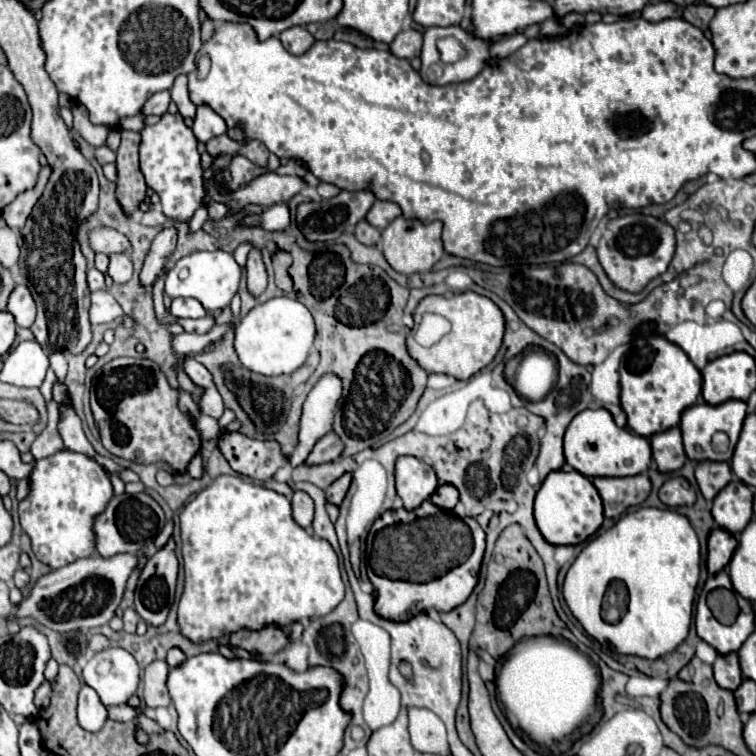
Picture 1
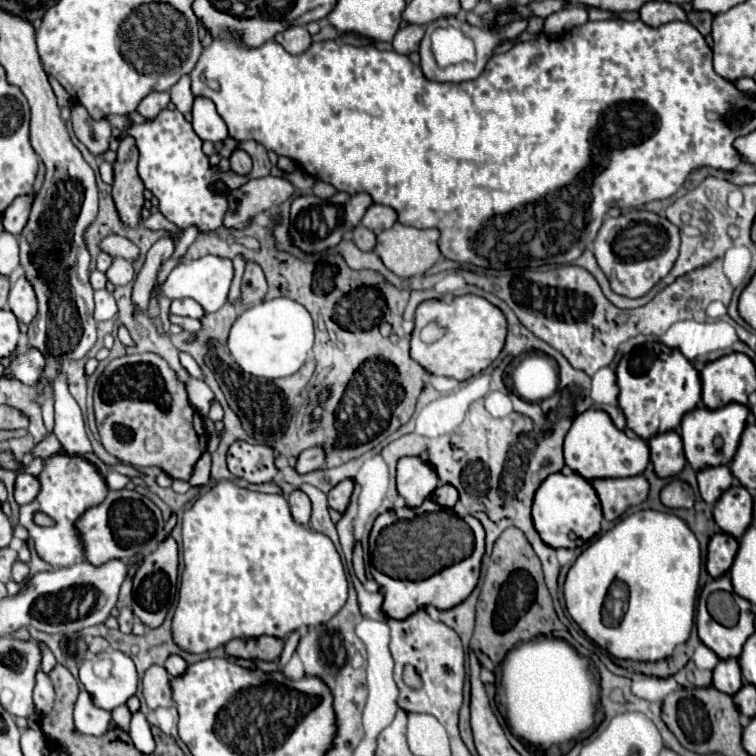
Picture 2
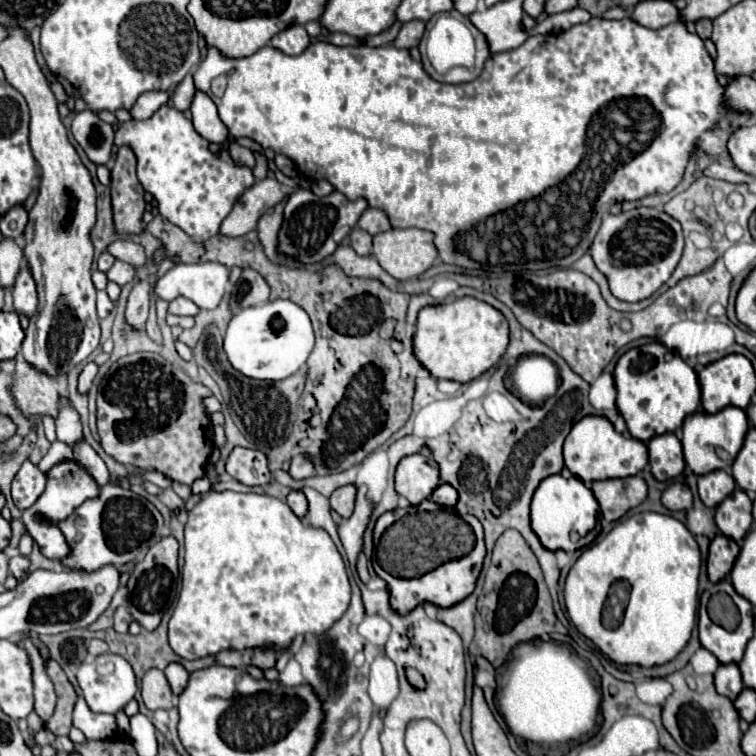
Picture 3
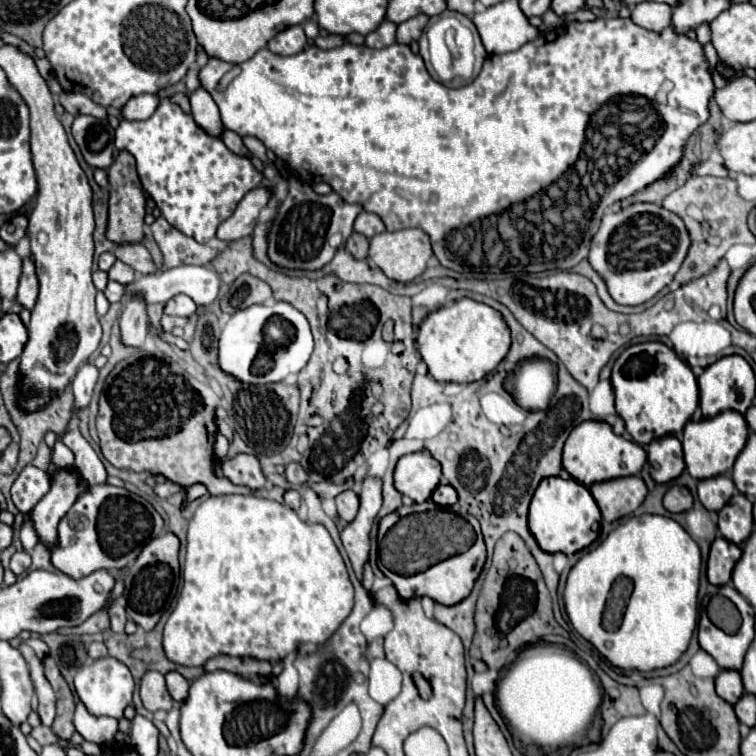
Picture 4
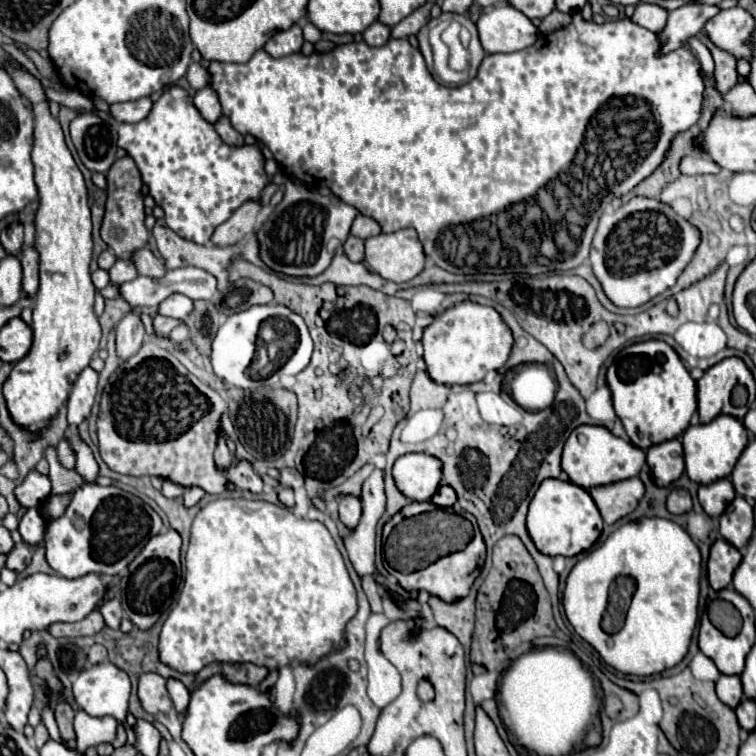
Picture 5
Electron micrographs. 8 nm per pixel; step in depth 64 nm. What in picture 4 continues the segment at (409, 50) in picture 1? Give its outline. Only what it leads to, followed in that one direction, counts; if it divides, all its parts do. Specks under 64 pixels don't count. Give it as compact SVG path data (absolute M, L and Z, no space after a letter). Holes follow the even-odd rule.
M418 14L402 24L398 24L398 30L396 30L396 42L402 42L402 44L410 44L412 40L418 40L424 26L428 24L428 16L426 14Z

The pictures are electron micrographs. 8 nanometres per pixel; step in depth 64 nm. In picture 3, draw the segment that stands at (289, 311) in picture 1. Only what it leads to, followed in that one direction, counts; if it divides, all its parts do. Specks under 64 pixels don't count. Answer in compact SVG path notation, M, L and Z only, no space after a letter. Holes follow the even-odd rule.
M288 300L266 302L266 304L250 306L250 308L238 312L236 316L232 316L232 320L226 328L226 334L224 334L224 352L226 352L232 368L244 376L256 378L256 380L284 380L284 378L296 374L306 364L312 348L314 348L314 332L312 332L308 314L300 306L296 306L294 302L288 302ZM269 320L282 322L282 328L280 330L276 326L272 328L272 321Z

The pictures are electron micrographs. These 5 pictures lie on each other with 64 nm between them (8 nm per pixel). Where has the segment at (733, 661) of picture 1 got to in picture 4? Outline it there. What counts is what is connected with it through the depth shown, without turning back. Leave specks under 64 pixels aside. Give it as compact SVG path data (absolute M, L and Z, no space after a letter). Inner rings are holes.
M720 670L720 674L716 676L716 692L728 704L736 704L742 698L742 694L744 694L742 680L740 680L740 672Z

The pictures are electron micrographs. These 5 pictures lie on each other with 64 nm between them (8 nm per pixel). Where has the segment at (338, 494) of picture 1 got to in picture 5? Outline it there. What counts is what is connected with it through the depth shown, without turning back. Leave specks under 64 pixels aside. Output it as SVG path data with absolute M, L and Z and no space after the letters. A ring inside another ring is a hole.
M344 496L340 502L338 502L338 510L340 510L340 520L346 528L354 530L362 518L362 504L360 504L360 498L356 496Z

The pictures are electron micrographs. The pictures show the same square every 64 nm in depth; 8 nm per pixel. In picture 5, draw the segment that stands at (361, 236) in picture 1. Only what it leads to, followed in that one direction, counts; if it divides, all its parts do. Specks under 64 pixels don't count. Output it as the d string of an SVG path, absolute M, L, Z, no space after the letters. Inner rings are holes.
M348 236L348 240L344 242L344 254L348 256L348 260L352 262L362 262L364 260L364 242L356 236Z

